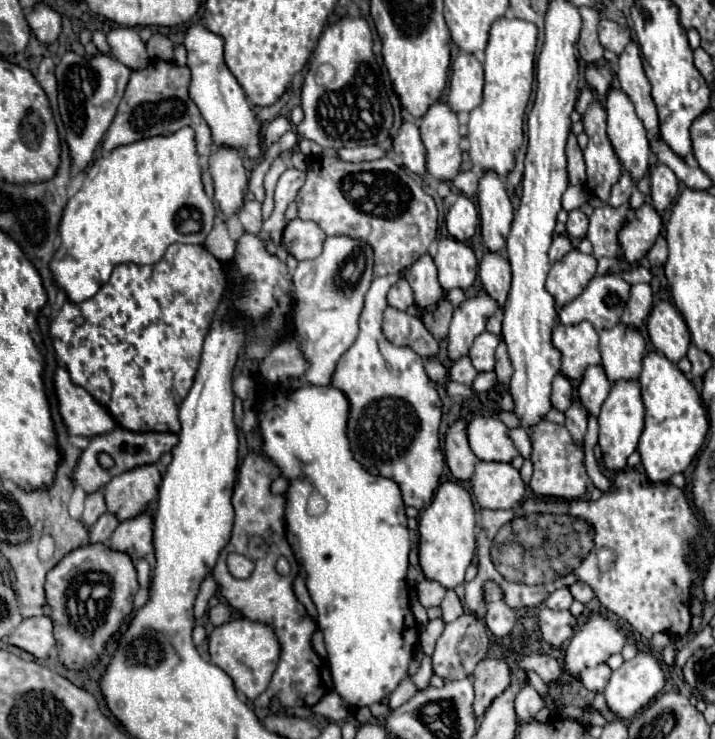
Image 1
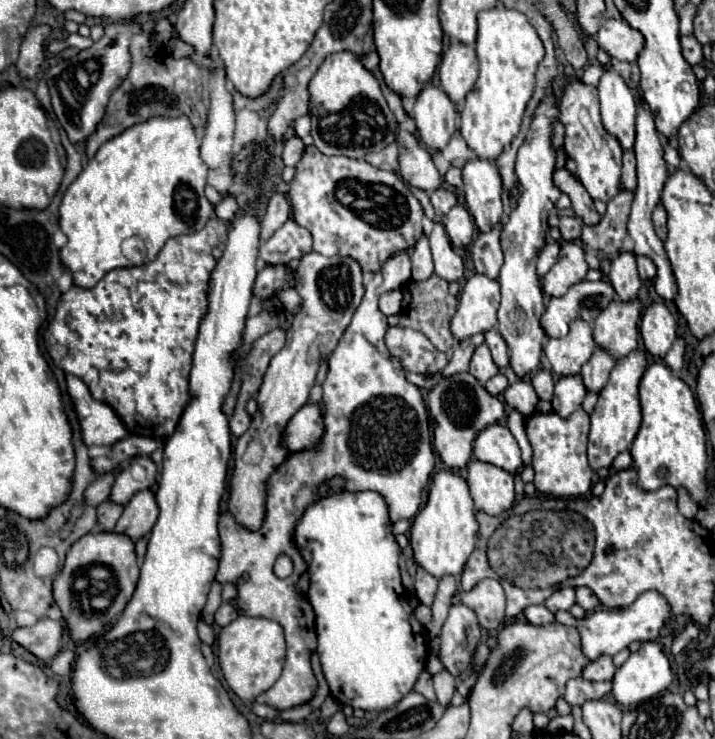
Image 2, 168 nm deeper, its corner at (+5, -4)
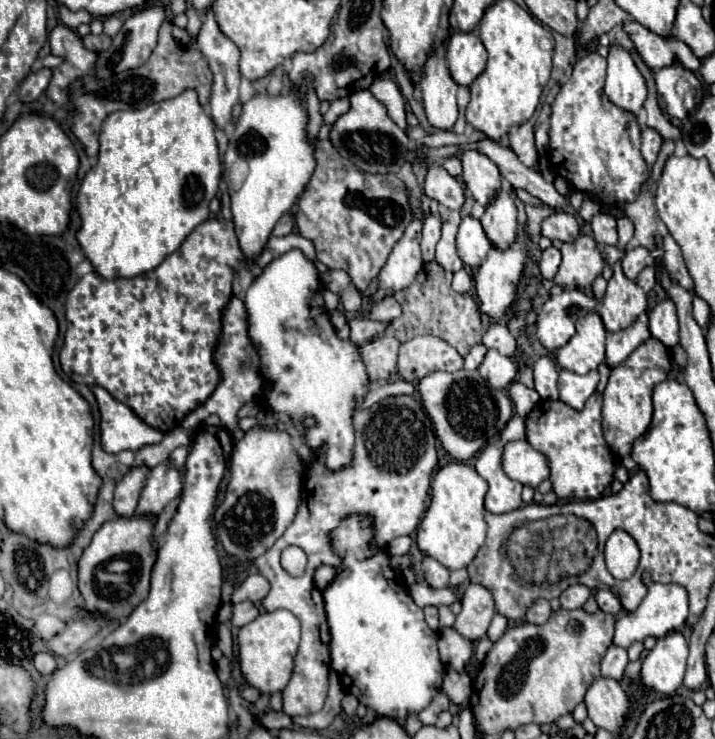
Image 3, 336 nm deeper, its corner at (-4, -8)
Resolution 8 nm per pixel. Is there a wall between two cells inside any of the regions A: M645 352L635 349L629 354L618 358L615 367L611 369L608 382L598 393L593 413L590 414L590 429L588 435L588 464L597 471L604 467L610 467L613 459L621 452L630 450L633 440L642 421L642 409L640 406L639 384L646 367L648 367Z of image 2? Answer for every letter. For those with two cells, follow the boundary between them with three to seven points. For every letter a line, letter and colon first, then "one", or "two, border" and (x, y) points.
A: one

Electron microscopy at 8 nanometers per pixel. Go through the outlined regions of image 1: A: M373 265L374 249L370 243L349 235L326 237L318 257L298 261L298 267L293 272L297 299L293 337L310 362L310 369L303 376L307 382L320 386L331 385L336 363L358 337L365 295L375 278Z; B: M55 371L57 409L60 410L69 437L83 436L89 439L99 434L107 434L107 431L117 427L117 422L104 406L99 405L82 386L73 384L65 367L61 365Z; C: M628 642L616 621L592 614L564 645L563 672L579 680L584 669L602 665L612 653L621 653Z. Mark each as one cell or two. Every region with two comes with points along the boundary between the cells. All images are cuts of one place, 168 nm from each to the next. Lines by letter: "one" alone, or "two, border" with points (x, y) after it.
A: one
B: one
C: one

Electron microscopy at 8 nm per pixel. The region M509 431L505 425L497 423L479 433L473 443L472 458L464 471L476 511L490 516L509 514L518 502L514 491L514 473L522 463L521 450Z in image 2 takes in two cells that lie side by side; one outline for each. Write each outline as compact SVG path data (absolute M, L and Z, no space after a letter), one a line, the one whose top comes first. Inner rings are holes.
M499 423L485 428L474 440L472 457L515 475L522 463L521 450L509 431Z
M472 457L464 471L476 511L490 516L509 514L517 499L514 475Z

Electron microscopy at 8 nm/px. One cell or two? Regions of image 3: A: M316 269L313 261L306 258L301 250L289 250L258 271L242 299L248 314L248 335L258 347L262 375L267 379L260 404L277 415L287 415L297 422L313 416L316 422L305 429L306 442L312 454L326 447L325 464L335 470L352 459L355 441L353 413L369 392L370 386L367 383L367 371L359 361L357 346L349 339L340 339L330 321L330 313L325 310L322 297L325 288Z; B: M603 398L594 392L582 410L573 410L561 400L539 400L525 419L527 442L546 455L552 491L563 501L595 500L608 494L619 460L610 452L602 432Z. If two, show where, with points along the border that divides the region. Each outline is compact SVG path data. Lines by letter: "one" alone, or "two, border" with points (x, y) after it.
A: one
B: one

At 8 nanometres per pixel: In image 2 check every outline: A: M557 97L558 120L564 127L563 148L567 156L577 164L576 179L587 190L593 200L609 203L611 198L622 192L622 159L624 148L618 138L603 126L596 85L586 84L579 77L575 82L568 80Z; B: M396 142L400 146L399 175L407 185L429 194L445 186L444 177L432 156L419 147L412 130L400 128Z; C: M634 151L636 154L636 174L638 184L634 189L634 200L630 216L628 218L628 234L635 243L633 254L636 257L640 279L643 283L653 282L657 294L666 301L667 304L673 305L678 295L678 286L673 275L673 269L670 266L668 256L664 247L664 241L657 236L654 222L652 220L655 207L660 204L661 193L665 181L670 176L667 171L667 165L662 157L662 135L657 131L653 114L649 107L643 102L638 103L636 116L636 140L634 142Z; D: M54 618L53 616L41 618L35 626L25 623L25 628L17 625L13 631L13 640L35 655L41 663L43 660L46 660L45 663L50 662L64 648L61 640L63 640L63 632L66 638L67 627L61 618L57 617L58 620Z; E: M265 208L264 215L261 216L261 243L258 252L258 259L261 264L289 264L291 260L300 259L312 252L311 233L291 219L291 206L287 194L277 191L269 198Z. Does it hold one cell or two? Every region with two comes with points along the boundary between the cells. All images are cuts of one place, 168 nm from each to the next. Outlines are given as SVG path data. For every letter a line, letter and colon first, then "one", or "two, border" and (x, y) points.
A: one
B: one
C: two, border (635, 256), (644, 255), (656, 267), (653, 281)
D: one
E: two, border (290, 218), (275, 231), (261, 242)

